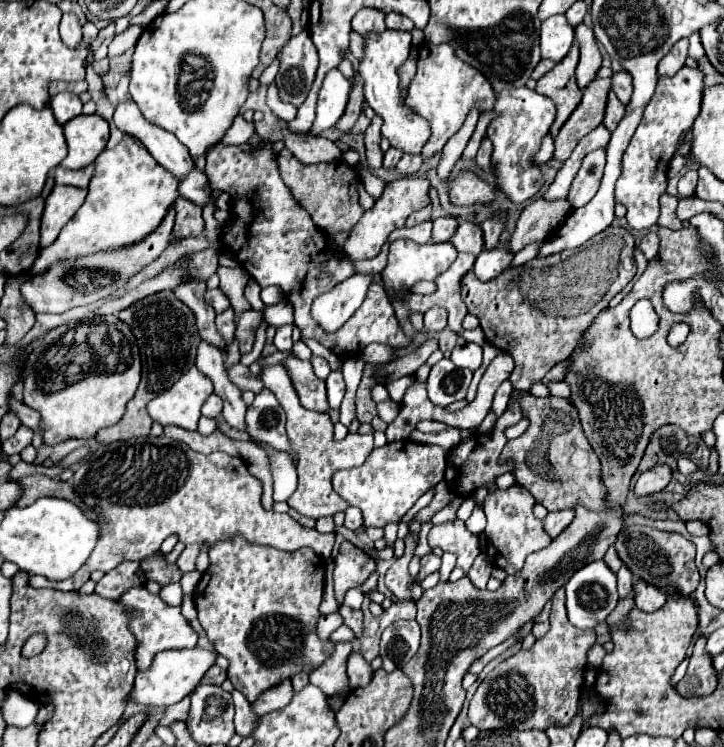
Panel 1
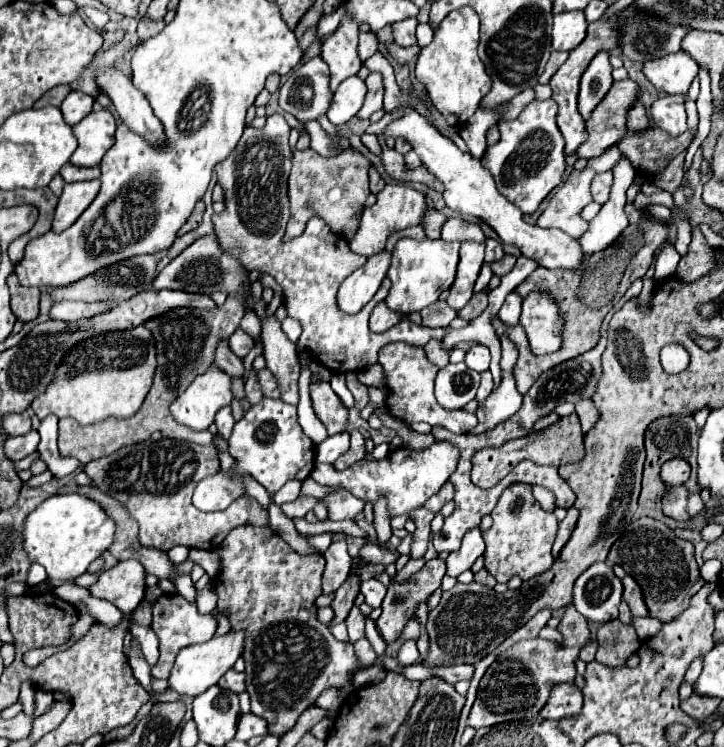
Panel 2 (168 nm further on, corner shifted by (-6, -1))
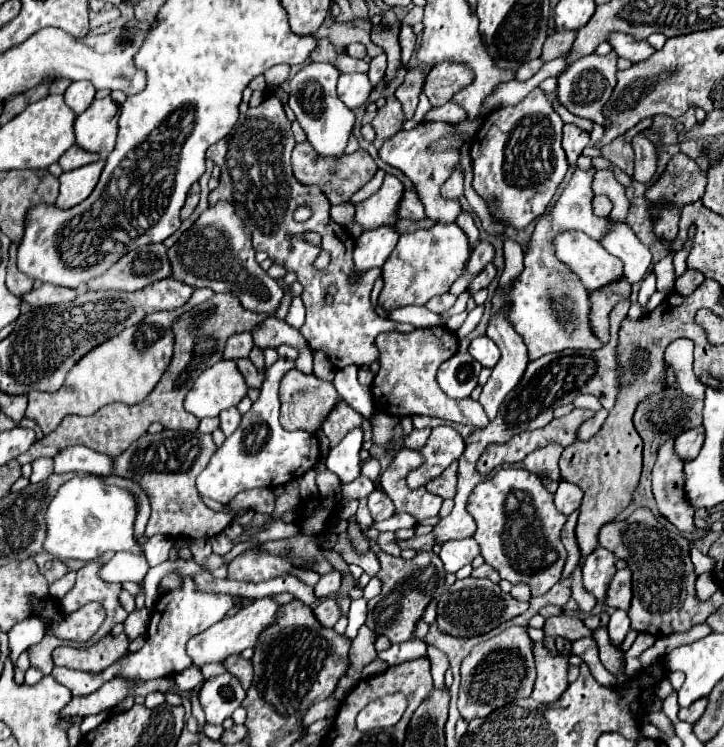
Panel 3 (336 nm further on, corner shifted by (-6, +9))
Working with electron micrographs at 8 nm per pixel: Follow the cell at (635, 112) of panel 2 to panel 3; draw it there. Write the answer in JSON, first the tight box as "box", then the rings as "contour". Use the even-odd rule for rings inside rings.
{"box":[633,133,657,183],"contour":[[[643,133],[633,137],[633,151],[635,151],[635,175],[633,179],[639,183],[651,181],[651,177],[657,171],[657,151],[649,139],[643,137]]]}

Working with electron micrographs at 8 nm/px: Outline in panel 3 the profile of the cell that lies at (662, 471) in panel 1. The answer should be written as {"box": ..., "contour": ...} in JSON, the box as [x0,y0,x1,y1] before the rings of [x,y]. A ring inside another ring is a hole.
{"box":[675,425,705,461],"contour":[[[701,425],[687,429],[675,439],[675,453],[679,453],[683,461],[689,461],[691,457],[697,457],[703,441],[705,441],[705,429]]]}

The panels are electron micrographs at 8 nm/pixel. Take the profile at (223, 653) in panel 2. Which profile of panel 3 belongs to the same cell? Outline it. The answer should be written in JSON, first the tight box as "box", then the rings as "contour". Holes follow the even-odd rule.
{"box":[187,597,279,667],"contour":[[[263,597],[263,599],[253,601],[253,603],[247,605],[245,609],[241,609],[237,615],[225,617],[225,619],[221,619],[219,623],[211,625],[207,631],[199,633],[199,637],[193,637],[193,639],[187,643],[187,653],[191,655],[193,665],[195,665],[195,667],[201,667],[201,665],[205,665],[205,663],[225,661],[225,659],[227,659],[229,655],[233,655],[233,653],[241,653],[241,651],[247,649],[247,647],[255,647],[259,635],[261,635],[267,627],[271,627],[271,625],[275,623],[277,611],[279,611],[279,603],[275,603],[275,599]]]}

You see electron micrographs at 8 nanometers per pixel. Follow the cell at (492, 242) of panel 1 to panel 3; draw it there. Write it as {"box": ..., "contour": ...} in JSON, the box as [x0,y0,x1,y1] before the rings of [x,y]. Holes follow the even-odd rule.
{"box":[467,241,493,275],"contour":[[[483,241],[477,243],[477,245],[473,247],[471,259],[469,259],[469,263],[467,263],[467,273],[469,273],[469,275],[479,275],[491,259],[493,259],[493,245],[483,243]]]}

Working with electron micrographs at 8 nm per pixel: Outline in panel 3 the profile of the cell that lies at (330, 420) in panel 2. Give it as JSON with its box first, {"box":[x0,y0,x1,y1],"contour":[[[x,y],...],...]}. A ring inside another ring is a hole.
{"box":[321,401,363,447],"contour":[[[343,401],[343,405],[337,405],[337,407],[329,413],[329,417],[327,417],[327,421],[323,423],[321,429],[323,429],[323,433],[327,435],[331,447],[335,447],[351,429],[359,427],[361,421],[363,421],[363,417],[361,417],[359,413],[355,413],[355,411]]]}

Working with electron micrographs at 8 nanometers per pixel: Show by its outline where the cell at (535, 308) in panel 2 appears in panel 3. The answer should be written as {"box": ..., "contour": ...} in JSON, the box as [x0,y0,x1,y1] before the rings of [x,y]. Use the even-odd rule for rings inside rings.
{"box":[491,169,611,361],"contour":[[[575,169],[571,181],[567,183],[565,191],[561,193],[557,205],[539,217],[535,231],[529,239],[523,265],[525,269],[515,277],[511,289],[501,289],[491,297],[491,319],[499,313],[499,309],[507,309],[507,319],[513,325],[513,329],[523,337],[529,359],[535,361],[537,357],[543,357],[547,353],[559,353],[563,349],[601,349],[603,341],[599,341],[589,323],[589,291],[583,287],[579,277],[555,257],[555,237],[561,231],[583,231],[589,237],[601,241],[607,235],[607,229],[611,223],[607,219],[601,219],[593,213],[591,207],[591,173],[593,171],[581,171]]]}

